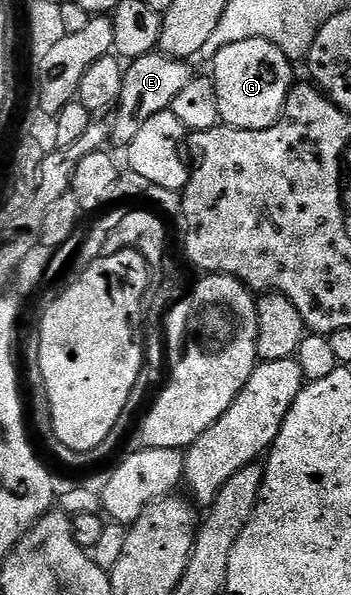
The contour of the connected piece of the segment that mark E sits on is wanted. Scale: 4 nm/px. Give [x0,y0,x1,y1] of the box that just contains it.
[112,52,192,148]

